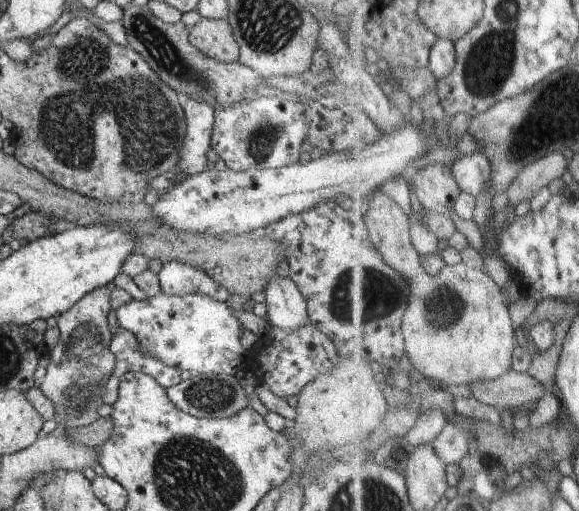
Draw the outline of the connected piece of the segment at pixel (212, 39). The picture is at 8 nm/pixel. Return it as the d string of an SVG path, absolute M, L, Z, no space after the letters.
M201 18L188 32L189 41L208 58L224 64L239 59L239 45L227 20Z

